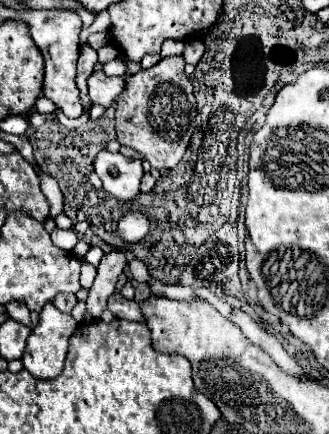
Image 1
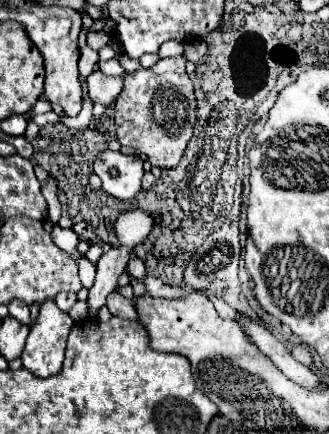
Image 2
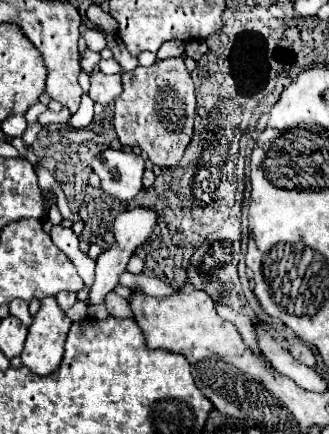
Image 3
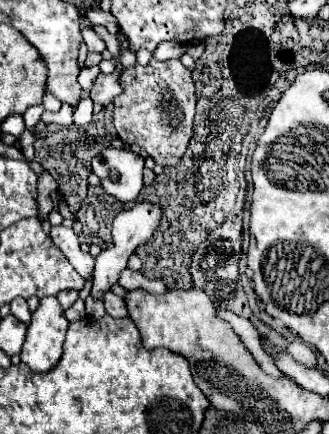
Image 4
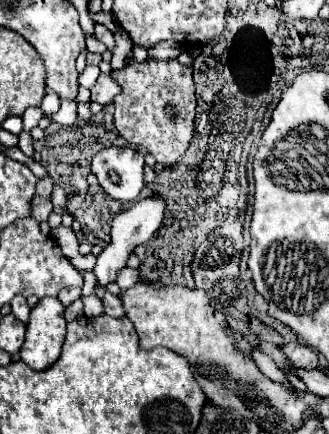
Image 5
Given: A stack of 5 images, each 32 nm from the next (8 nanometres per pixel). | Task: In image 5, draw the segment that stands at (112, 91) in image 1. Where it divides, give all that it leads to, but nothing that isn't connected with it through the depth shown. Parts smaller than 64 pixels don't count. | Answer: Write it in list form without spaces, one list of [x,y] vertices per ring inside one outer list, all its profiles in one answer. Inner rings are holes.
[[[100,74],[90,92],[92,92],[92,102],[98,102],[98,104],[106,106],[114,100],[116,94],[120,94],[120,86],[110,74]]]

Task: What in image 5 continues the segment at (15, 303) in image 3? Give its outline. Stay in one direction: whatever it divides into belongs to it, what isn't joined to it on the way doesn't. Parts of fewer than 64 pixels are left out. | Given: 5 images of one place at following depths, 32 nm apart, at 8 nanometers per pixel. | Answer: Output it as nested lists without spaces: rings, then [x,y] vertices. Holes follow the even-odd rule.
[[[16,296],[12,302],[10,302],[10,306],[12,306],[12,314],[20,320],[20,322],[28,322],[28,314],[30,314],[30,306],[28,306],[28,302],[26,302],[26,298],[24,296]]]

